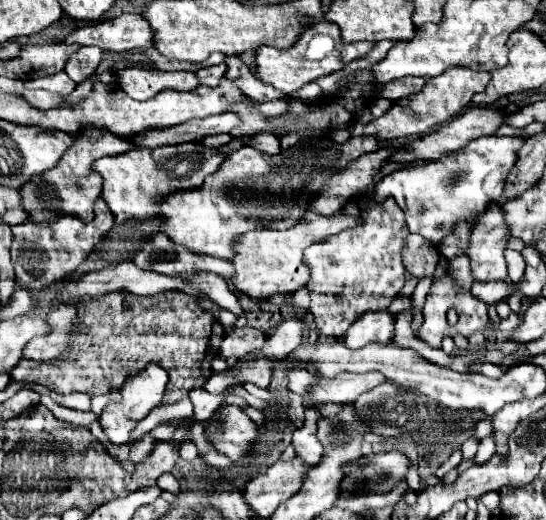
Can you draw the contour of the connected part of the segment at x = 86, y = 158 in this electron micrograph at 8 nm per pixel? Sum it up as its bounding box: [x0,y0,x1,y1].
[19,127,135,221]

